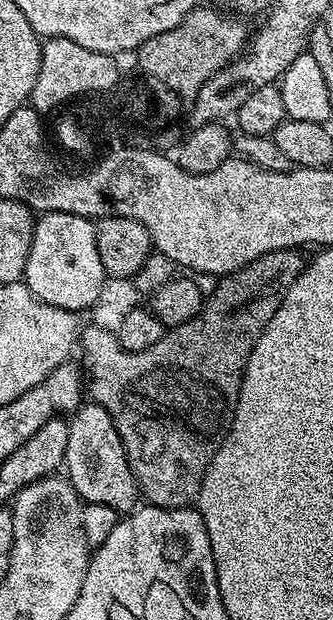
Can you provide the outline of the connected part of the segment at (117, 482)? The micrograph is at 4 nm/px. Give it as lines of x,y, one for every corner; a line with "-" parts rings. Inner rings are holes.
85,401
68,416
67,422
67,453
63,471
75,493
85,503
111,505
111,509
119,513
128,512
138,502
139,488
111,413
107,413
103,405

